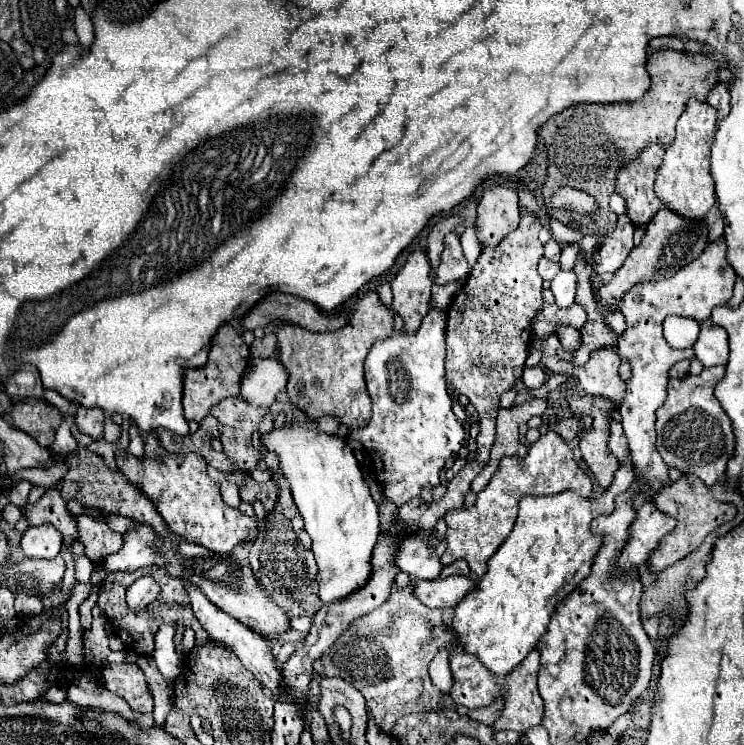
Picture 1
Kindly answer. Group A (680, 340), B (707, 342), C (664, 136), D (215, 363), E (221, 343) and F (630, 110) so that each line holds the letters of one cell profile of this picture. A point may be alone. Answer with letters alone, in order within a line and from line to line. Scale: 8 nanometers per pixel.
A
B
C F
D E

